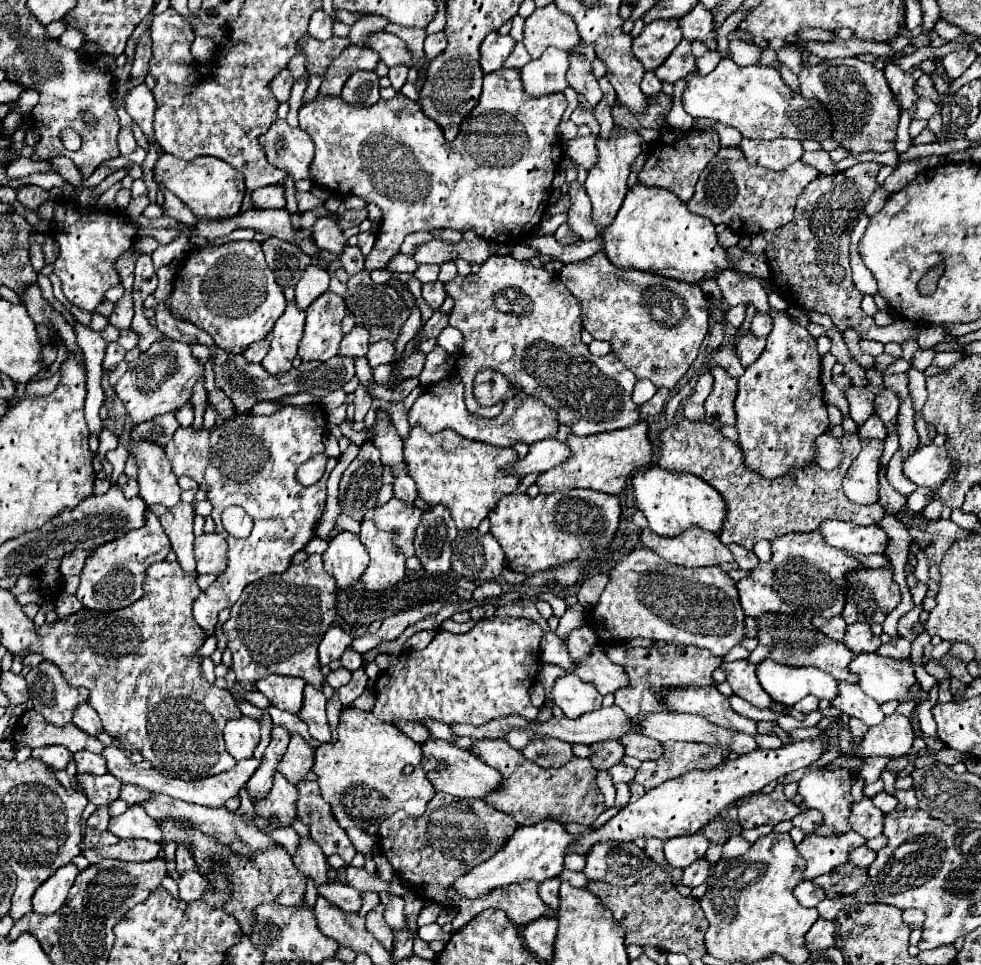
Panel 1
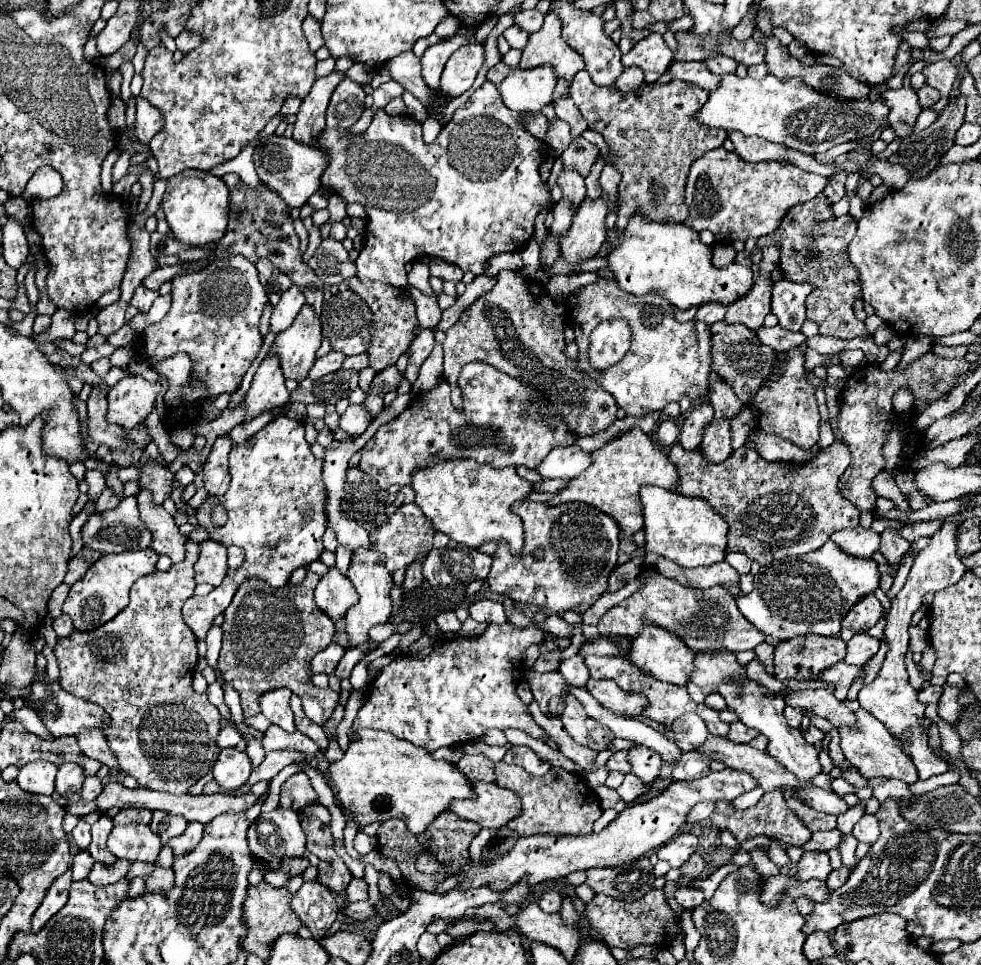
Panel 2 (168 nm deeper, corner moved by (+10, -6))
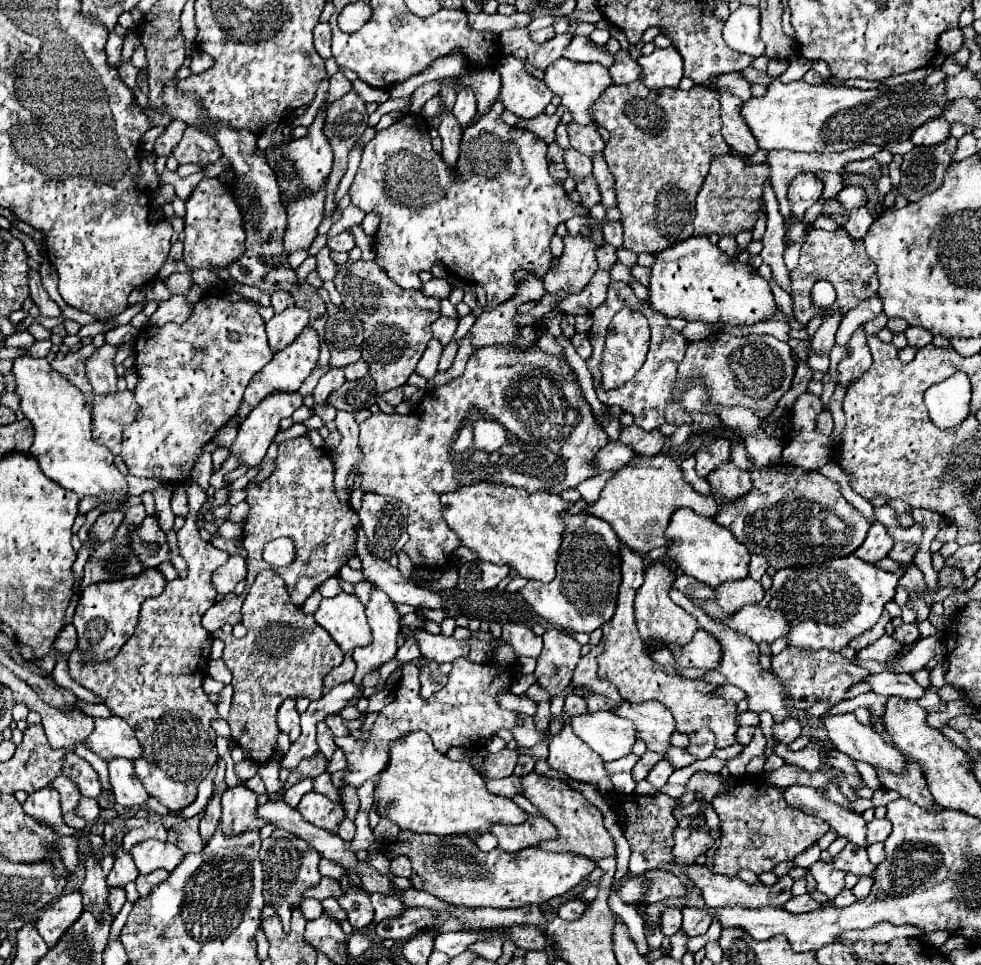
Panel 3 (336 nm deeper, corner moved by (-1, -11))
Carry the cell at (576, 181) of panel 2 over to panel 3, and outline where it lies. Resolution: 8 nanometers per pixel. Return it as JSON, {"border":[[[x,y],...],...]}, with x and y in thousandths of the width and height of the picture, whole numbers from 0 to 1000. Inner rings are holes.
{"border":[[[580,153],[576,158],[576,170],[578,170],[578,178],[584,187],[592,187],[592,184],[602,182],[602,164],[598,164],[596,160],[590,160],[584,153]]]}

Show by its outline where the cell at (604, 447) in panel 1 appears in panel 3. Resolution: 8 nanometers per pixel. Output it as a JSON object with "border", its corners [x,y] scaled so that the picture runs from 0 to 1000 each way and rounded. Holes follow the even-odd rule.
{"border":[[[672,468],[666,473],[647,470],[619,497],[611,518],[600,522],[598,531],[619,539],[637,566],[651,574],[660,574],[666,568],[678,566],[676,551],[688,526],[704,526],[715,535],[725,537],[729,533],[731,520],[708,510],[706,504],[696,497],[692,481],[684,473]]]}

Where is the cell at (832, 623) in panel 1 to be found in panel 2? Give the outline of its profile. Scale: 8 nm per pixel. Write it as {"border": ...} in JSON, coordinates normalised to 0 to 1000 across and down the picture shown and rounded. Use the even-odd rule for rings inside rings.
{"border":[[[838,658],[811,660],[789,673],[789,702],[795,706],[830,706],[836,695],[862,681],[862,666]]]}

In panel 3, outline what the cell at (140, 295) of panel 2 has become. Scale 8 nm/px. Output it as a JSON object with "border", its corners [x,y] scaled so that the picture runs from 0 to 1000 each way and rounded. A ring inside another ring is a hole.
{"border":[[[174,307],[172,311],[162,313],[162,319],[156,323],[152,334],[156,338],[166,338],[170,334],[187,336],[189,330],[193,330],[193,325],[195,325],[195,317],[197,315],[193,315],[187,307]]]}

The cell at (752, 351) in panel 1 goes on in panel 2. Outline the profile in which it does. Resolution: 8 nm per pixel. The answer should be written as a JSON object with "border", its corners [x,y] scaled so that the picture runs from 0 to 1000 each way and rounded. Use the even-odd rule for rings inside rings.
{"border":[[[740,333],[728,335],[724,339],[724,349],[726,349],[726,384],[736,395],[746,399],[748,409],[756,418],[762,418],[767,413],[767,407],[775,403],[775,397],[779,397],[783,387],[787,384],[787,378],[791,374],[791,364],[777,358],[767,341],[758,337],[742,337]]]}

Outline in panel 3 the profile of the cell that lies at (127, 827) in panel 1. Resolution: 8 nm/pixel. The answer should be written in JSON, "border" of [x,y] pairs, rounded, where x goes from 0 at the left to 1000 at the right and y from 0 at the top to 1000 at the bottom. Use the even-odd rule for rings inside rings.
{"border":[[[148,870],[138,875],[131,885],[138,891],[138,897],[142,902],[142,906],[154,906],[162,899],[176,904],[178,897],[187,891],[187,883],[172,873],[164,873],[164,870]]]}

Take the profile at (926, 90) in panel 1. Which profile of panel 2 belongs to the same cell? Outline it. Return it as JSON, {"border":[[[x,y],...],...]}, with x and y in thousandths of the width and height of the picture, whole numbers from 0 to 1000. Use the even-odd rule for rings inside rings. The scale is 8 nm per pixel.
{"border":[[[942,88],[938,94],[936,94],[936,103],[938,103],[938,109],[942,113],[948,113],[952,107],[958,105],[958,96],[946,88]]]}

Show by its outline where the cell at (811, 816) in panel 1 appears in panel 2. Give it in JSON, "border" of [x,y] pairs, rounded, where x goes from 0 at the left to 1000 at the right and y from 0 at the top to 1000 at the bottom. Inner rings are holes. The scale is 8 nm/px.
{"border":[[[854,859],[836,861],[836,863],[830,863],[828,869],[818,880],[820,882],[846,882],[846,880],[854,878],[856,872],[858,872],[858,863]]]}

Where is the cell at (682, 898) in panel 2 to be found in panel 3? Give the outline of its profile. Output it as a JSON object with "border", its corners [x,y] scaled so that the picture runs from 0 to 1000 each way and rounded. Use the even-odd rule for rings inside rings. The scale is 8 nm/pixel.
{"border":[[[696,941],[696,964],[702,970],[715,970],[725,960],[725,949],[717,941]]]}

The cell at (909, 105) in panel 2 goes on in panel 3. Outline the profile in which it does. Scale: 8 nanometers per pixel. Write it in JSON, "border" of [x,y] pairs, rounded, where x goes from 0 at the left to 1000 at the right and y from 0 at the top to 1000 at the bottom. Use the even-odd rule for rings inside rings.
{"border":[[[949,122],[929,139],[929,147],[933,151],[951,151],[953,147],[961,147],[961,143],[965,141],[967,141],[967,126],[961,122]]]}

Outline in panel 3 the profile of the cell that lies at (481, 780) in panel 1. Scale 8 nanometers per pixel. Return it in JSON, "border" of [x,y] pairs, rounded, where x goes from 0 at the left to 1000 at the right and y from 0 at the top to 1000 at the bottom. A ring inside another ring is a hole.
{"border":[[[539,844],[539,848],[529,856],[501,854],[501,864],[507,866],[511,881],[523,883],[537,877],[547,877],[551,870],[566,868],[566,856],[562,856],[562,852],[558,852],[554,846]]]}

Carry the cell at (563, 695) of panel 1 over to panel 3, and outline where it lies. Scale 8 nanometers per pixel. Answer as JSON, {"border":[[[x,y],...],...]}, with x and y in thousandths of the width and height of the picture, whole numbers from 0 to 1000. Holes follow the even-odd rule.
{"border":[[[617,736],[584,742],[582,752],[586,761],[617,790],[639,783],[647,769],[647,754],[643,752],[643,746]]]}

